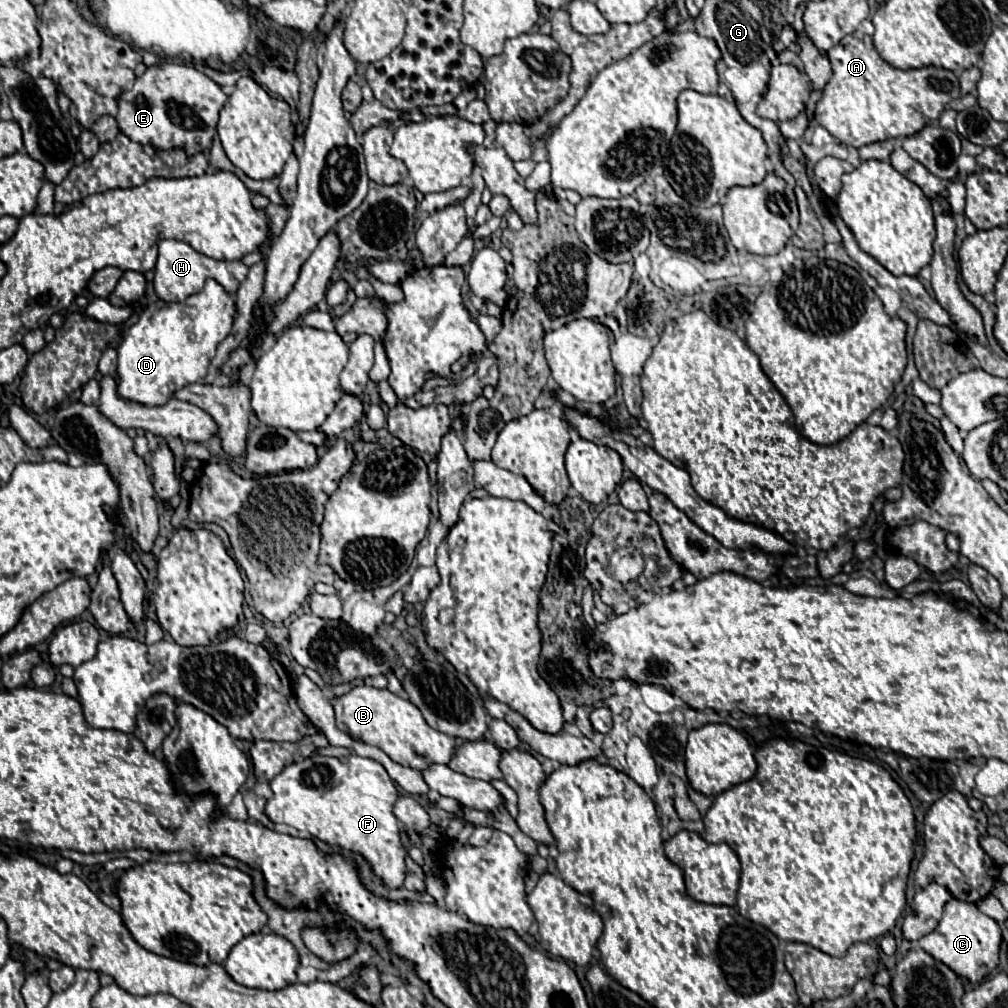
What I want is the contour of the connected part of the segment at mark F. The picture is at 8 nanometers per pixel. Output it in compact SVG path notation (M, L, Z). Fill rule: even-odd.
M312 756L302 762L294 762L286 766L272 782L270 788L274 796L266 804L266 816L272 822L284 822L288 826L294 826L298 830L306 830L318 840L330 844L330 846L340 846L342 850L356 852L364 856L374 872L390 886L390 888L400 888L404 884L406 876L406 850L400 842L400 826L398 818L392 812L394 802L398 800L398 792L386 770L382 770L382 764L370 758L362 756L348 756L348 758L330 758L330 756Z

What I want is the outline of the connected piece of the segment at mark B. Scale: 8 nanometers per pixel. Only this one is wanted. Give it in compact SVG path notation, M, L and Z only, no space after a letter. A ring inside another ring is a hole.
M354 686L348 694L334 698L336 726L350 734L350 738L384 750L394 762L412 770L424 770L430 764L448 764L454 752L454 738L434 730L426 724L420 710L406 698L392 694L386 688Z

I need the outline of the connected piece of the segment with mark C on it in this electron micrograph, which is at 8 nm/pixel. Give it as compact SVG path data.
M950 898L944 906L944 914L936 926L934 932L922 936L918 940L918 946L944 962L948 968L952 968L956 974L966 978L972 984L978 984L984 980L996 966L998 966L998 952L1002 942L1002 930L990 916L982 914L976 904L960 902L956 898Z

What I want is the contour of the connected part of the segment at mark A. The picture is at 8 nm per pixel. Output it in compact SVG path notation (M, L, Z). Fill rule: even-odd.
M864 32L846 34L846 38L838 42L838 46L828 50L828 58L832 64L832 78L826 82L822 90L822 98L816 102L814 122L824 126L844 146L860 148L864 144L872 144L880 140L912 136L922 126L936 122L944 106L960 96L960 84L954 72L934 66L918 68L918 70L898 70L880 58L880 54L872 44L872 38Z

